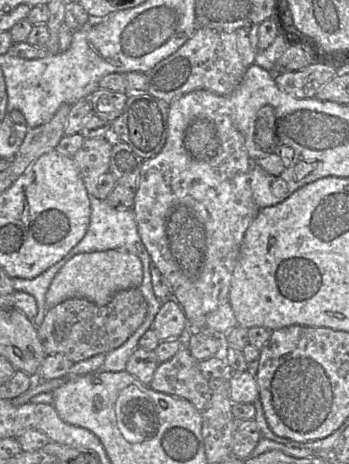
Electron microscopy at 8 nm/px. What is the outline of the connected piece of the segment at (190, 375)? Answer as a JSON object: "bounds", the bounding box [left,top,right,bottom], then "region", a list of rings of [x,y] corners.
{"bounds":[149,346,212,412],"region":[[[183,346],[171,359],[159,363],[149,387],[183,398],[201,412],[211,398],[212,390],[201,374],[198,362]]]}

